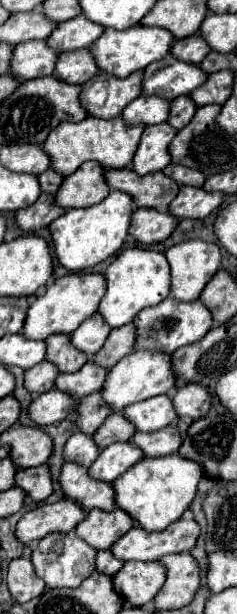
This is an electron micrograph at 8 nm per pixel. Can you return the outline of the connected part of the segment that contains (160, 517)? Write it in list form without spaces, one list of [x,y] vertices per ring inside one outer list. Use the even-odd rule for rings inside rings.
[[[178,454],[162,458],[142,458],[122,476],[112,482],[116,494],[116,508],[132,516],[132,520],[146,532],[158,532],[176,522],[196,496],[196,486],[204,476],[202,468]]]

